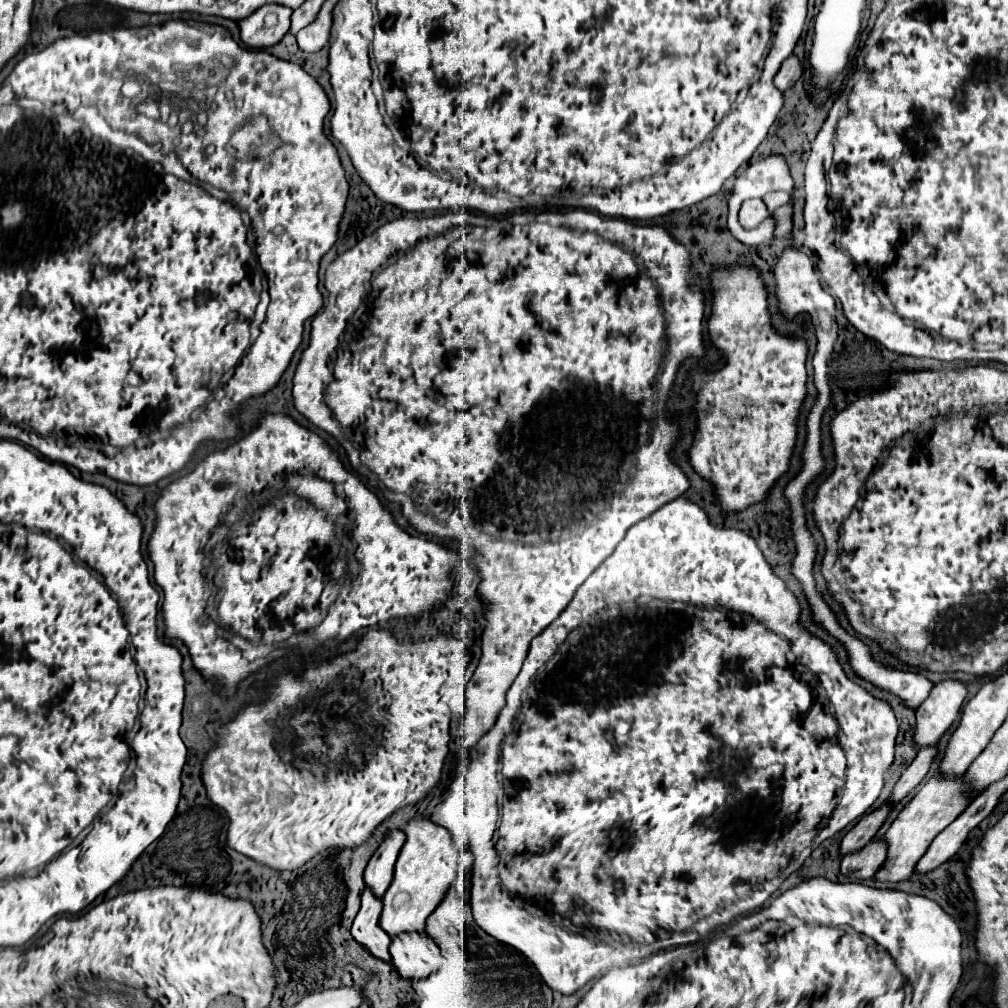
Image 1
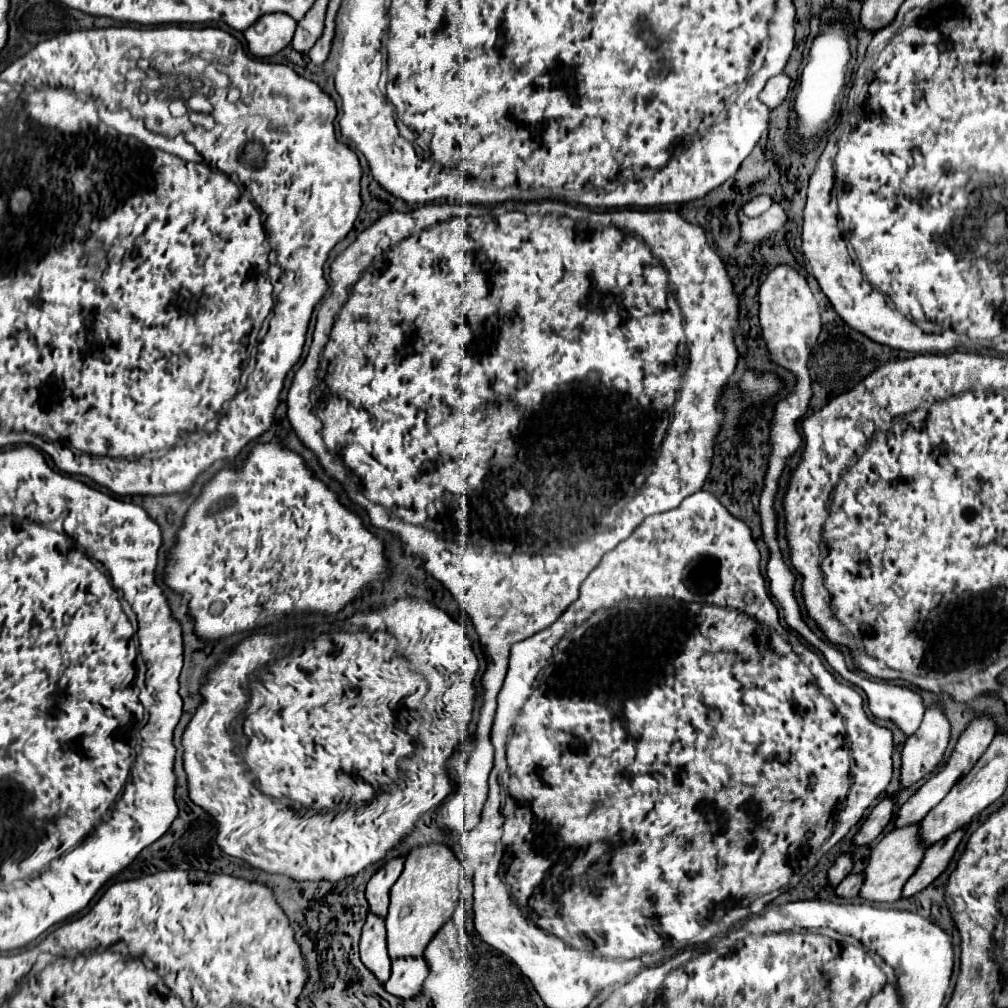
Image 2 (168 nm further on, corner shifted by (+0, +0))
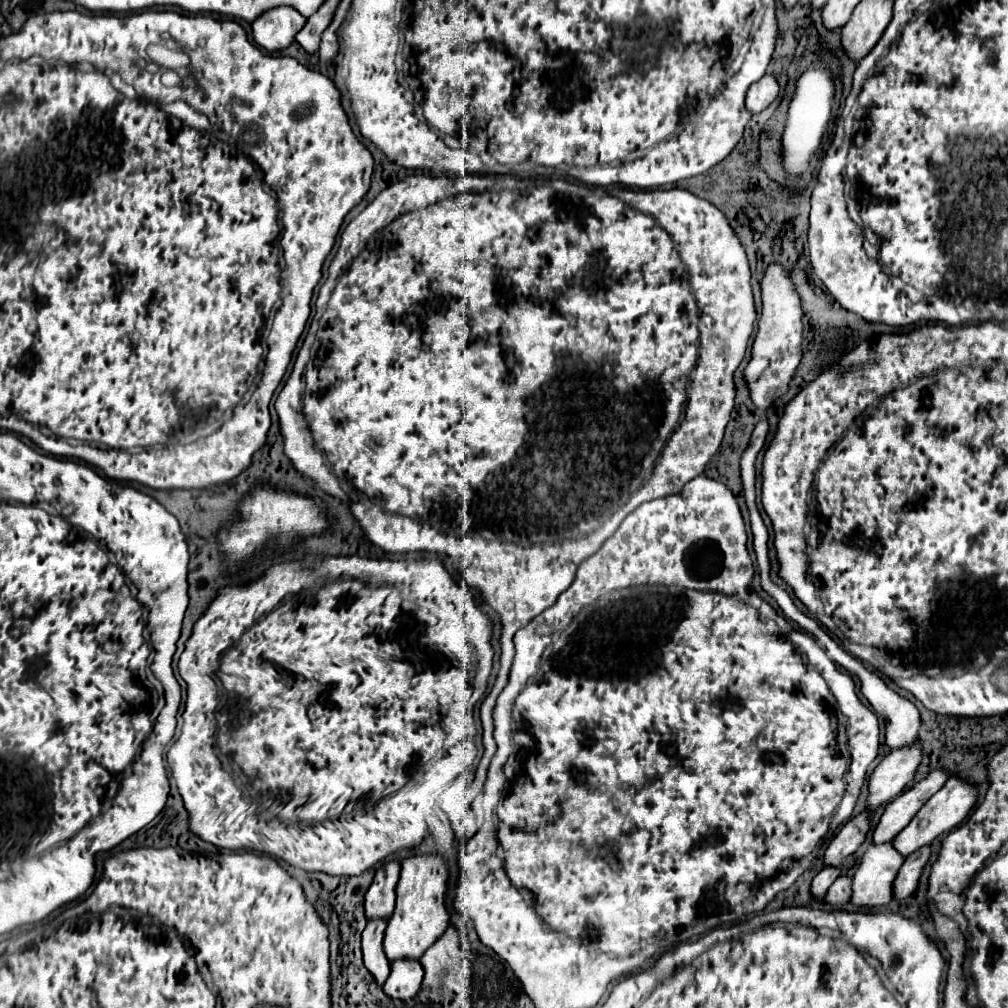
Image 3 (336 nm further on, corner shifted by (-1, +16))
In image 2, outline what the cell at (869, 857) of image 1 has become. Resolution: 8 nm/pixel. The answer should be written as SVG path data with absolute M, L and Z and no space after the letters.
M848 874L838 886L836 886L836 894L842 898L854 898L858 896L860 888L862 888L864 876L862 874Z

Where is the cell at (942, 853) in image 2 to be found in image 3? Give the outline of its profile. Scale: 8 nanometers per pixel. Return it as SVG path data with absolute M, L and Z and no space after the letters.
M923 846L905 858L903 866L899 868L899 872L895 876L895 884L893 884L893 898L895 900L903 900L917 890L917 882L923 872L923 866L927 864L929 852L931 852L931 848Z

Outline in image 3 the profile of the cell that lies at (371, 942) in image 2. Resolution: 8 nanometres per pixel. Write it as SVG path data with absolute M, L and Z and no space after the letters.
M371 920L367 922L367 928L361 934L361 950L363 950L363 962L365 968L371 972L375 982L379 986L385 984L389 976L389 962L383 952L383 932L387 928L385 920Z

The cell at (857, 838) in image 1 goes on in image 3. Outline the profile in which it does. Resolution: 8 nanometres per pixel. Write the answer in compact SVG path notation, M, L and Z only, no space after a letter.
M823 868L823 870L813 878L813 882L811 882L811 896L823 900L825 894L827 894L827 890L829 890L829 886L835 882L837 876L839 876L839 870L837 870L837 868Z

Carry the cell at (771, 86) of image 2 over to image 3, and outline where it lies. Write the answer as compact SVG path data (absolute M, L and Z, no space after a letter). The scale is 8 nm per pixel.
M763 76L759 82L751 84L747 98L745 98L745 106L751 114L759 114L761 110L765 110L779 94L779 84L775 80L775 76Z

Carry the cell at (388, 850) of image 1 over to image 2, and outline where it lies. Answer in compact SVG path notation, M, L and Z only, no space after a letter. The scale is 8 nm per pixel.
M404 854L398 858L392 858L384 864L384 868L380 868L378 872L372 874L368 886L366 886L366 900L370 904L370 912L378 914L378 916L386 916L388 910L388 892L392 888L392 884L398 880L402 866L404 866Z

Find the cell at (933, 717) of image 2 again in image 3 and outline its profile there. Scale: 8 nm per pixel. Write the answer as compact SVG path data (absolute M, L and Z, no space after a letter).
M919 742L911 748L893 750L881 764L873 770L869 778L869 796L867 796L867 810L873 814L879 806L889 804L895 800L905 786L913 780L917 766L921 762L923 752L919 750Z

